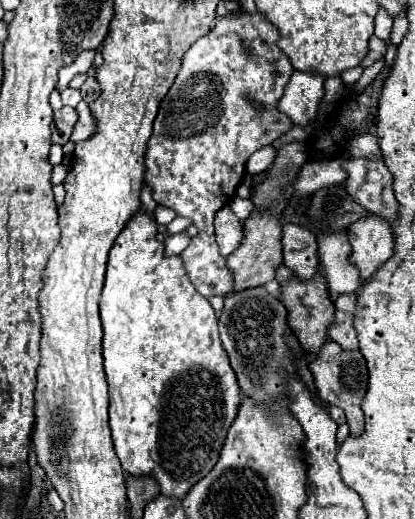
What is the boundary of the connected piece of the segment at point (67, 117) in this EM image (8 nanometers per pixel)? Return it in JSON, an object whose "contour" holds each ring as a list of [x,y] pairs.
{"contour":[[[63,106],[61,110],[57,110],[53,114],[53,124],[51,124],[51,132],[53,132],[53,142],[55,144],[65,144],[73,132],[73,126],[77,122],[77,112],[75,108],[69,108],[69,106]]]}

